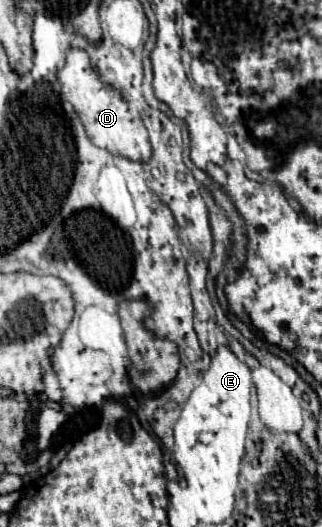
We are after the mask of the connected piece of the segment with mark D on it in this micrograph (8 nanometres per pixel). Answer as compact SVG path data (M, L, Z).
M73 48L67 54L67 64L59 74L59 84L63 96L73 104L77 116L81 118L81 124L87 130L89 140L95 146L105 148L111 154L123 156L133 162L147 162L151 158L151 142L137 108L125 102L117 90L101 84L99 76L89 64L89 56L83 50Z

